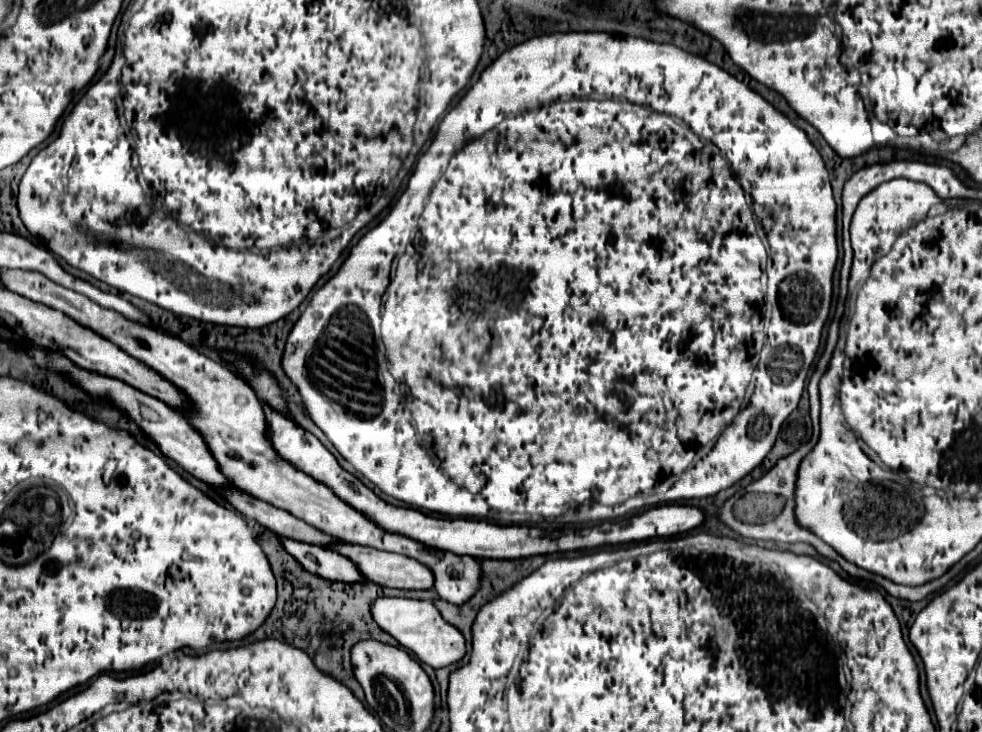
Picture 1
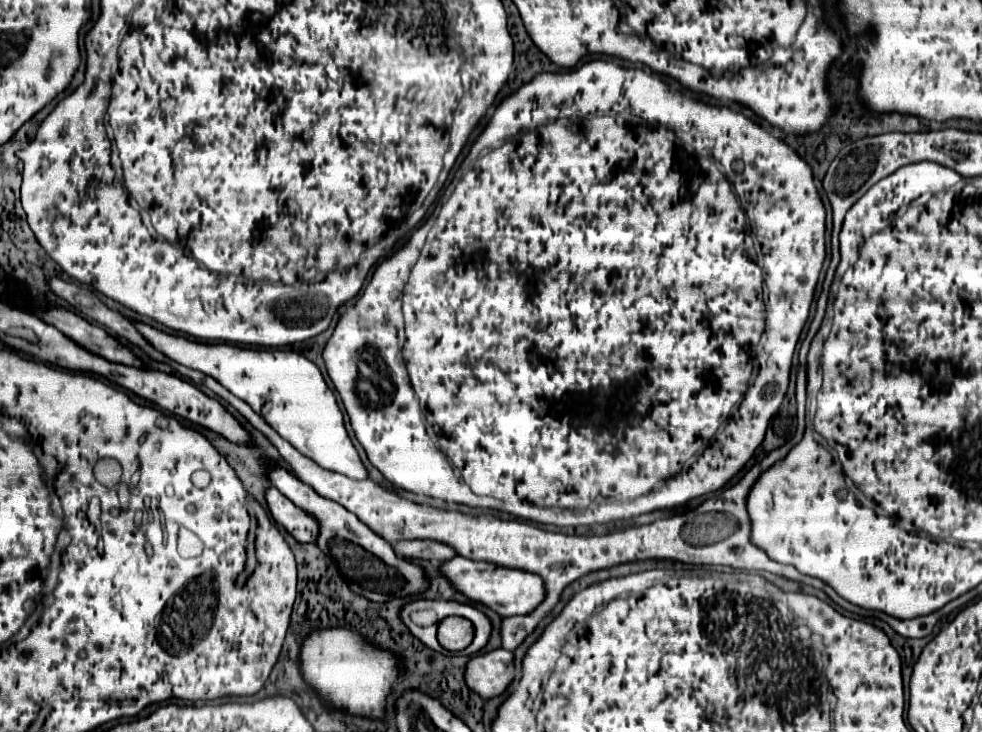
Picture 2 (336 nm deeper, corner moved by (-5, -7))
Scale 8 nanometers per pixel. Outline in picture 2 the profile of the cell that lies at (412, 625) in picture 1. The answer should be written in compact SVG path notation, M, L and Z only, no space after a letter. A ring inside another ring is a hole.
M494 649L470 657L464 669L464 679L474 693L482 699L490 699L504 693L512 681L512 673L512 653L506 649Z

